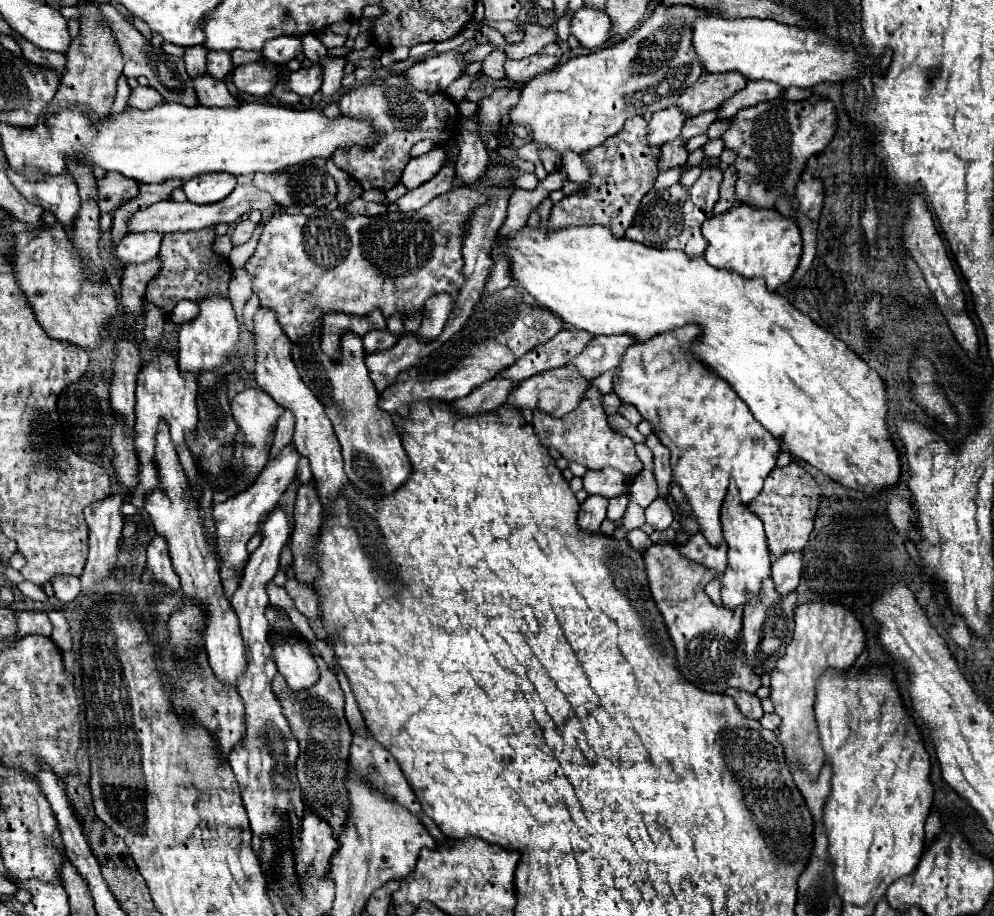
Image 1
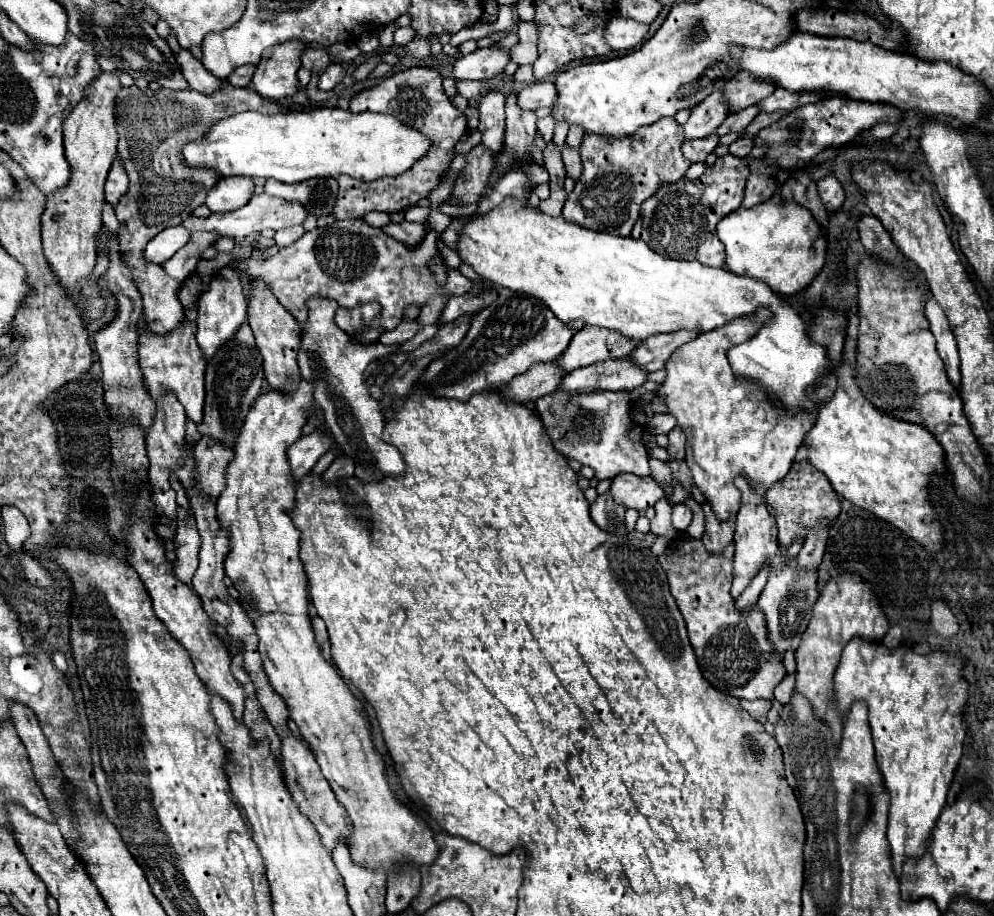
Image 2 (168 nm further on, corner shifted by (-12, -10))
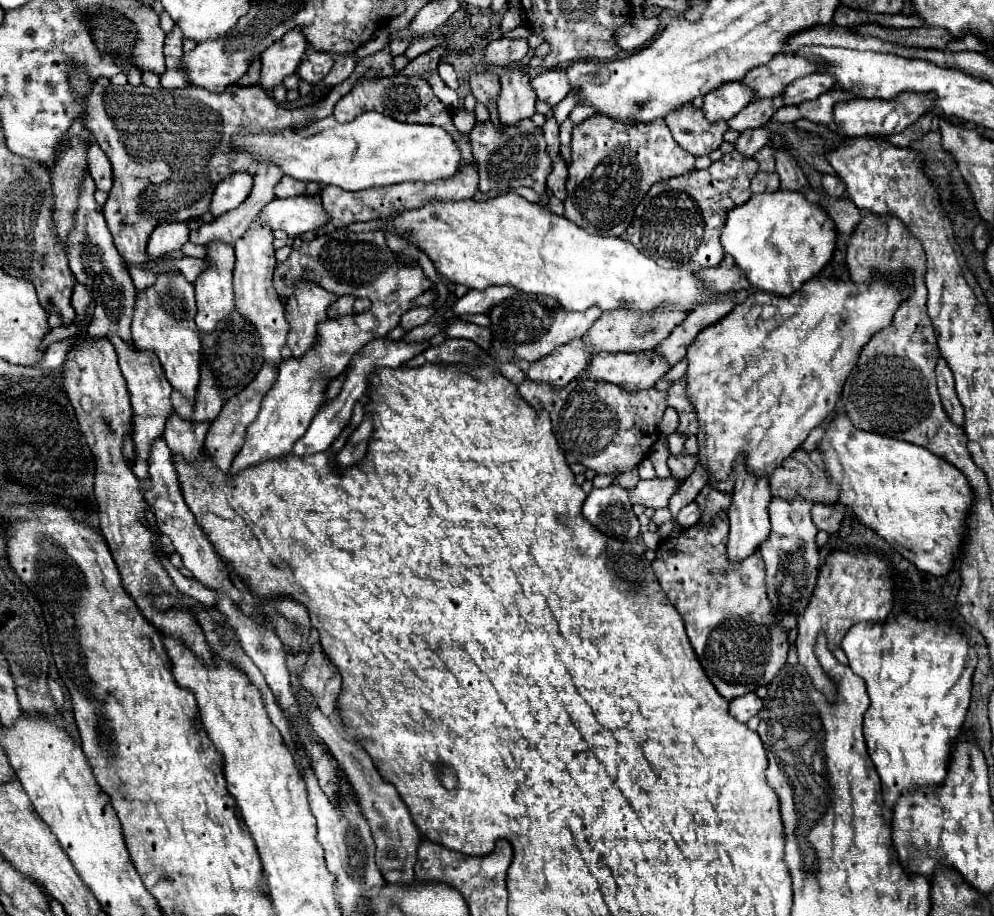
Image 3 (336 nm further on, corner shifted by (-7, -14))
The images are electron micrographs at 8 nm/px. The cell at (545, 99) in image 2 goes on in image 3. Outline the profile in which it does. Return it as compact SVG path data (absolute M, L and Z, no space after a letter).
M546 70L532 80L532 86L538 100L550 106L556 106L558 102L562 102L570 92L570 84L564 70Z

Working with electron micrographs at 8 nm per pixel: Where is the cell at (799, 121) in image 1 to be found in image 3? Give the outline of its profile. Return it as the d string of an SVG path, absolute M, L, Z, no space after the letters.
M904 92L888 102L876 98L874 100L856 98L850 102L838 102L834 106L834 120L844 136L868 136L868 134L888 136L888 134L898 134L910 124L914 124L922 114L926 114L932 108L932 102L934 102L932 94L912 94L912 92Z

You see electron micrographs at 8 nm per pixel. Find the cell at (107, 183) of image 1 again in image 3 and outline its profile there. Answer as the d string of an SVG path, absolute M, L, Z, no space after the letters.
M92 142L90 148L88 148L88 166L92 170L90 176L94 178L96 188L110 192L110 188L112 188L112 168L110 168L106 154L100 150L100 146L96 146L96 142Z

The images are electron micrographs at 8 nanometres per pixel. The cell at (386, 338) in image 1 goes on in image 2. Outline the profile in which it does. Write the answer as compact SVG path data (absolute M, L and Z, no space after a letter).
M401 322L395 330L389 330L389 332L383 332L379 342L381 344L387 344L387 346L393 346L393 344L403 344L407 340L411 340L415 334L417 334L419 326L417 322Z

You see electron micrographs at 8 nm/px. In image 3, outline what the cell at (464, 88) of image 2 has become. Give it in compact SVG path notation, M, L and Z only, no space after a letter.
M438 62L438 74L440 74L440 78L442 78L452 90L458 88L458 78L456 78L456 72L454 72L454 68L452 68L450 64Z

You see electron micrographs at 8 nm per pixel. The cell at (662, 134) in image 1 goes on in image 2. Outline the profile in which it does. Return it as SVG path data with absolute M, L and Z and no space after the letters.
M713 92L709 98L705 98L699 106L691 110L689 120L683 124L685 140L705 138L727 118L729 110L721 98L721 92Z

